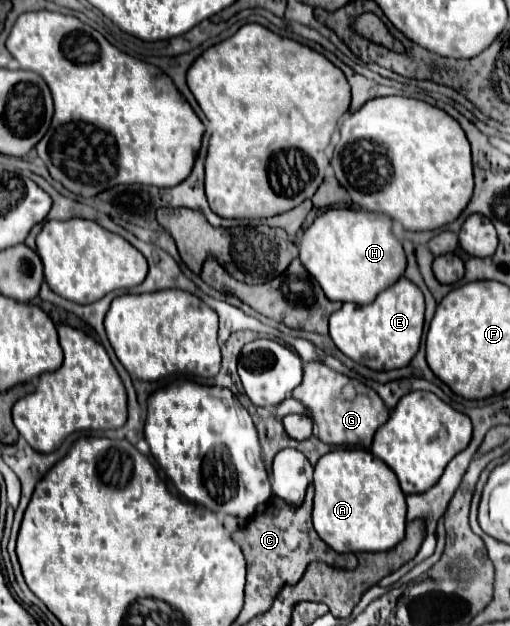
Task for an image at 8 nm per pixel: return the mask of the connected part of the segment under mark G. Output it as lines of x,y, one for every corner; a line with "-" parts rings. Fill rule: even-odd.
321,361
303,363
303,369
305,369
303,383
297,389
293,389
291,397
301,401
307,407
307,411
313,419
313,425
315,425
315,435
327,445
371,447
375,431
389,419
389,411
387,411
385,403
381,401
381,397
373,389
345,377
343,373
337,373
335,369
327,367
-
349,383
355,387
353,399
347,399
343,393
345,385
349,385

